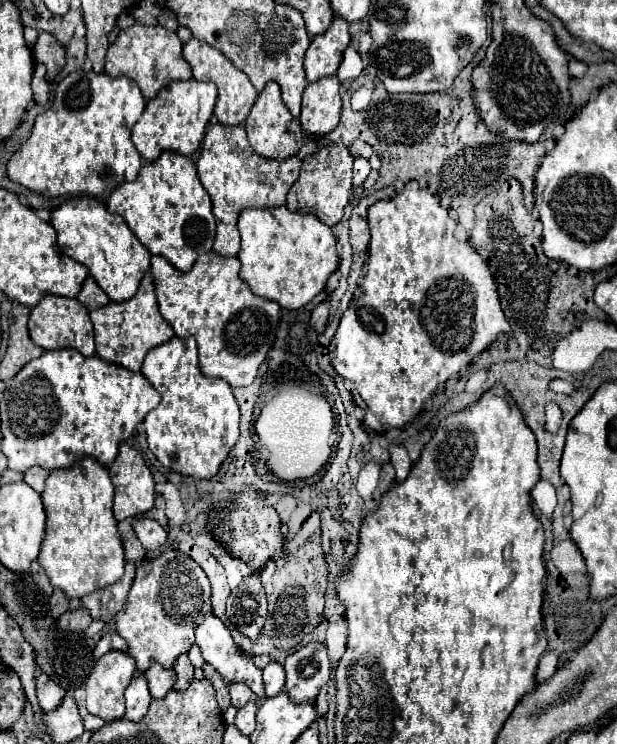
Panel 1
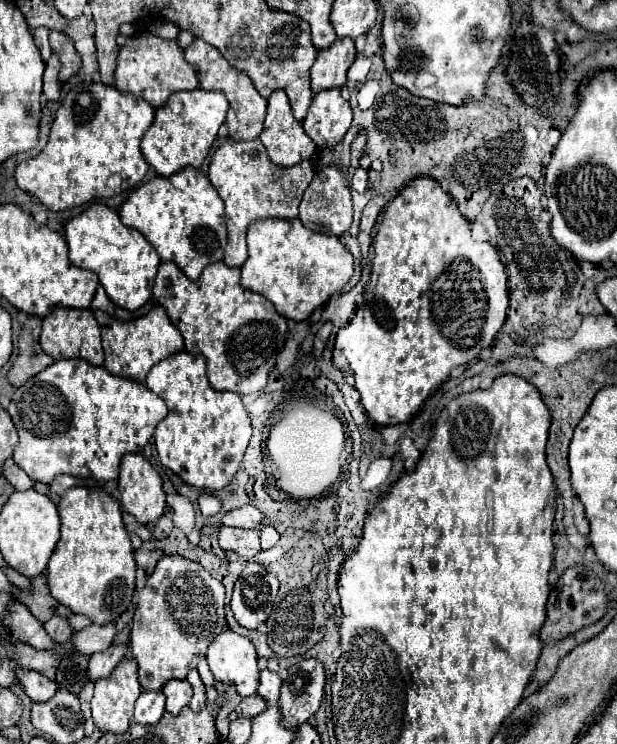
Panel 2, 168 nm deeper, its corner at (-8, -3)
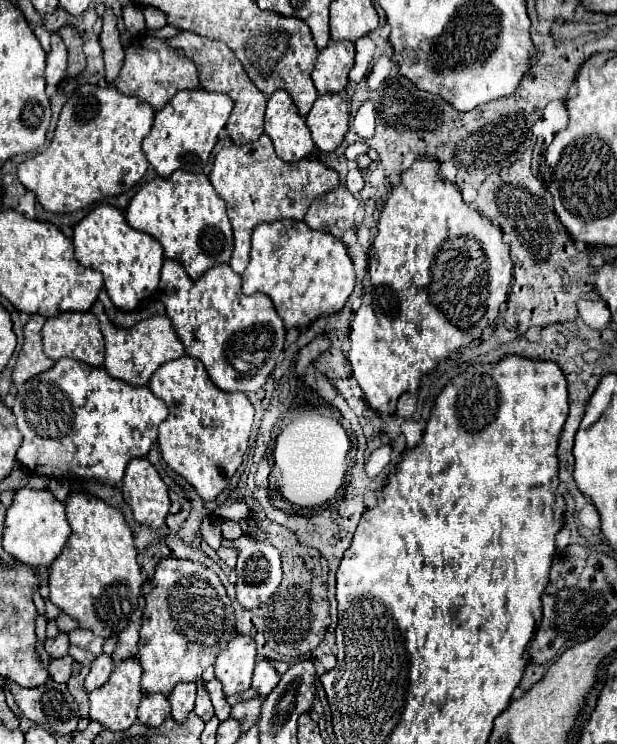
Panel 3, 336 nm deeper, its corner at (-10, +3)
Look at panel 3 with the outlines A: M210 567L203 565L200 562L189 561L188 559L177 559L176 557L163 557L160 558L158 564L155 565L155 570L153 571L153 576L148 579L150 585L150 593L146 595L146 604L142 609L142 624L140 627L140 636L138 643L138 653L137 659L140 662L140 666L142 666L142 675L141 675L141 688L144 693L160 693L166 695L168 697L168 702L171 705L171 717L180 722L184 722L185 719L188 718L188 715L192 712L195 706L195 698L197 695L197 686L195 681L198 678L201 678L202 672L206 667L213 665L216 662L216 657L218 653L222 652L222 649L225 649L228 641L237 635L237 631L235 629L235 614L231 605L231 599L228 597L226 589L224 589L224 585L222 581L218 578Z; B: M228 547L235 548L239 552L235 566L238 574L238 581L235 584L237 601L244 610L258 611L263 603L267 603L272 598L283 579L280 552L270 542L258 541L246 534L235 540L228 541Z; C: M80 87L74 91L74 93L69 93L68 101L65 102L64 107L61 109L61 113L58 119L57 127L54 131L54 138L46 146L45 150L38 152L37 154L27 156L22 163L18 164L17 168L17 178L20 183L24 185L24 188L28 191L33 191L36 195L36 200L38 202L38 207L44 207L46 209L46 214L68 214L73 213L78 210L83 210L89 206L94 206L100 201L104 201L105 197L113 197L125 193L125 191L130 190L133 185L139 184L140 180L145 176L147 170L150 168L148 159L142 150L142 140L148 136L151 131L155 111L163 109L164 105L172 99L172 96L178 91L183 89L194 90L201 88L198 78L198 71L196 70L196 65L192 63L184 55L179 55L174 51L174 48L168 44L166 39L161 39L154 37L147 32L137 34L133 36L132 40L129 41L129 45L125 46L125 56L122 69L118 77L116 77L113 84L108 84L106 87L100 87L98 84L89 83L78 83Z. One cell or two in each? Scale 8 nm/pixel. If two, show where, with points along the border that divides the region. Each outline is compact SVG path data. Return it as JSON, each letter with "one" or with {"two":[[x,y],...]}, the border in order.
{"A":{"two":[[194,682],[178,682],[167,696]]},"B":"one","C":{"two":[[112,85],[124,94],[131,94],[145,100],[155,110]]}}

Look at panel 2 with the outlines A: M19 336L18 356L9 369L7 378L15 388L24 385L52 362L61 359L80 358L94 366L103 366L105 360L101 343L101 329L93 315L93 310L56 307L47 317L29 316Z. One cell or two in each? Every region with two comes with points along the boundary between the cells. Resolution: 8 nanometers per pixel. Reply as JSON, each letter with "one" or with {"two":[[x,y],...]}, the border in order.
{"A":{"two":[[43,318],[38,339],[39,345],[54,361]]}}

